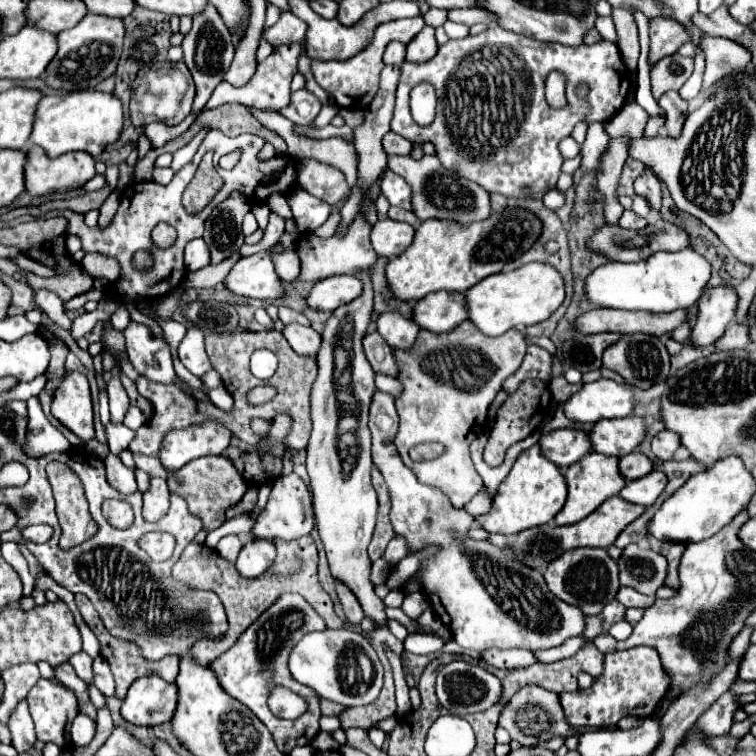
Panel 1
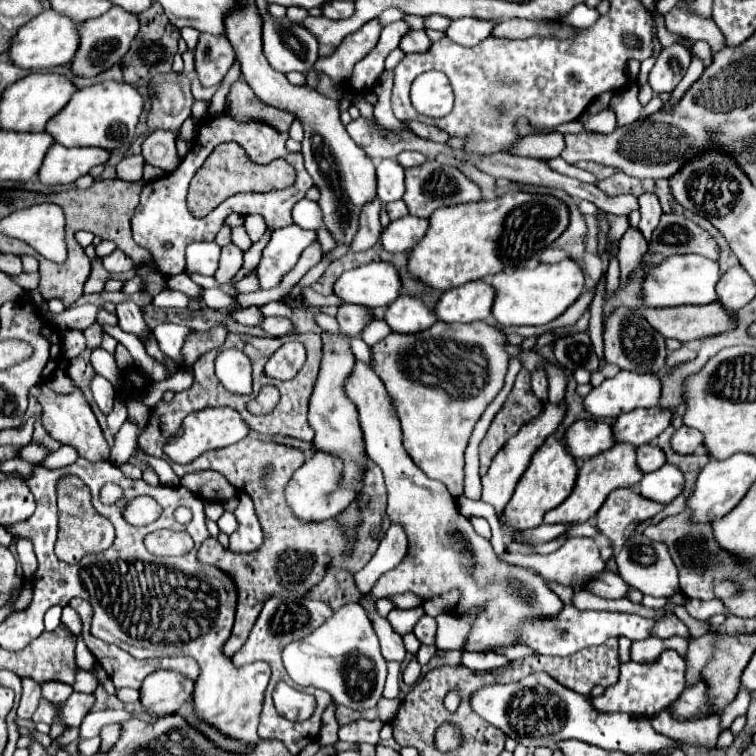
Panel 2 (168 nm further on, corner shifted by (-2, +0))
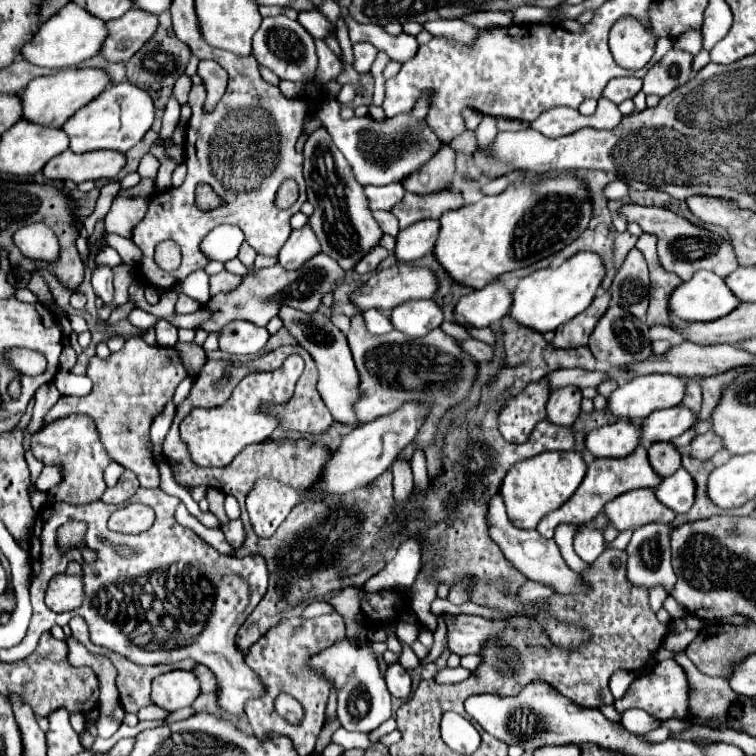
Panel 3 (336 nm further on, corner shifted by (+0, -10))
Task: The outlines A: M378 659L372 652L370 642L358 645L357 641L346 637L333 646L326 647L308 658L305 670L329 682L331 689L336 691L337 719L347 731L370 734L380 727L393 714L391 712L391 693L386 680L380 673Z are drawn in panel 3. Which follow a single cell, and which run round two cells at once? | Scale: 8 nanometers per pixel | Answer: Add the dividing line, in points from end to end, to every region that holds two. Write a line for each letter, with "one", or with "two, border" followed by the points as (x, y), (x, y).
A: one

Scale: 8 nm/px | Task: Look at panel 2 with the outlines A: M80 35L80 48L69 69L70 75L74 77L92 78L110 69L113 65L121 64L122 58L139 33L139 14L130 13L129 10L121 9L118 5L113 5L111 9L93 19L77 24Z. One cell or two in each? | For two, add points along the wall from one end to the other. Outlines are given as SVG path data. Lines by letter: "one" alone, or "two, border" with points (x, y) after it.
A: one

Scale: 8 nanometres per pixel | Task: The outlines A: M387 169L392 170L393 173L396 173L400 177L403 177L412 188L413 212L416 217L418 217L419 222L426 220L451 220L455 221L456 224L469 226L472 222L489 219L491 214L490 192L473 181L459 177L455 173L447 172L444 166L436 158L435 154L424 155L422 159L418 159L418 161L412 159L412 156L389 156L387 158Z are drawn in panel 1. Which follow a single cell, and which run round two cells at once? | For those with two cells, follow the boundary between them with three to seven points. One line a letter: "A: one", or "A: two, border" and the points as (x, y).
A: one

